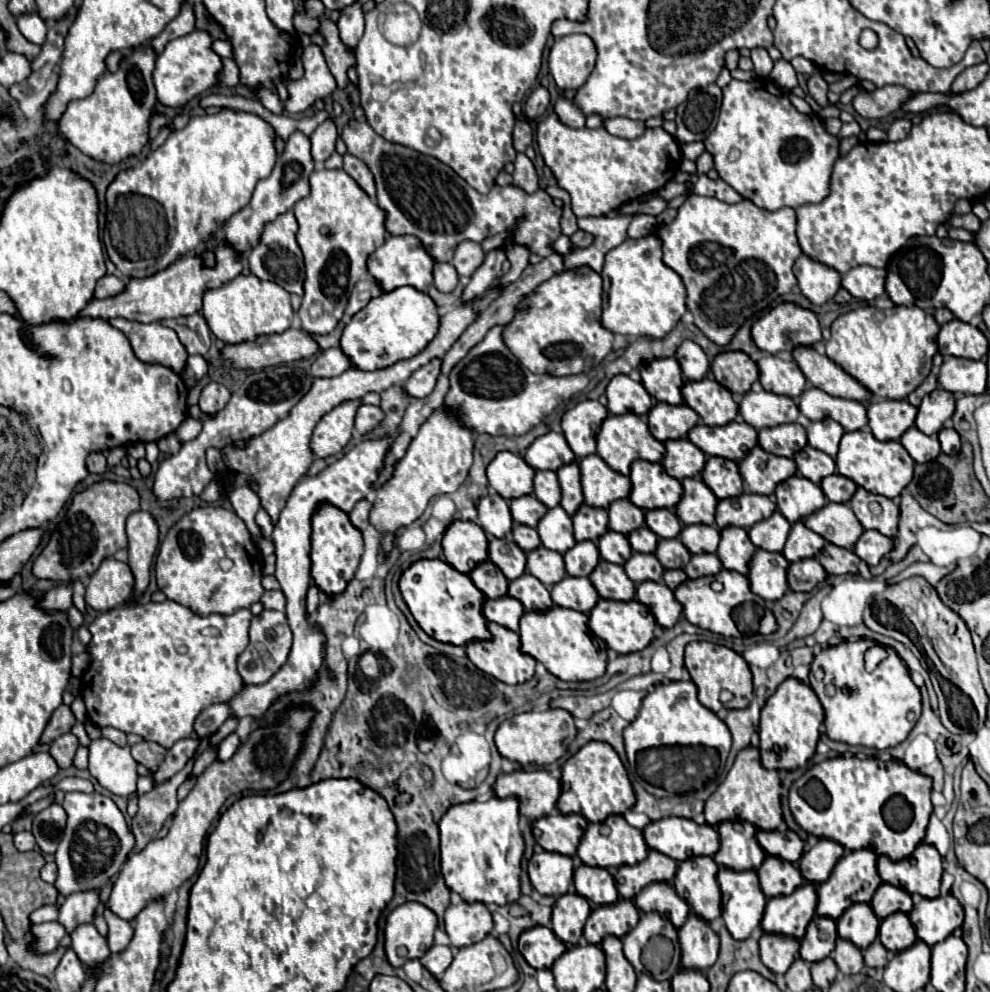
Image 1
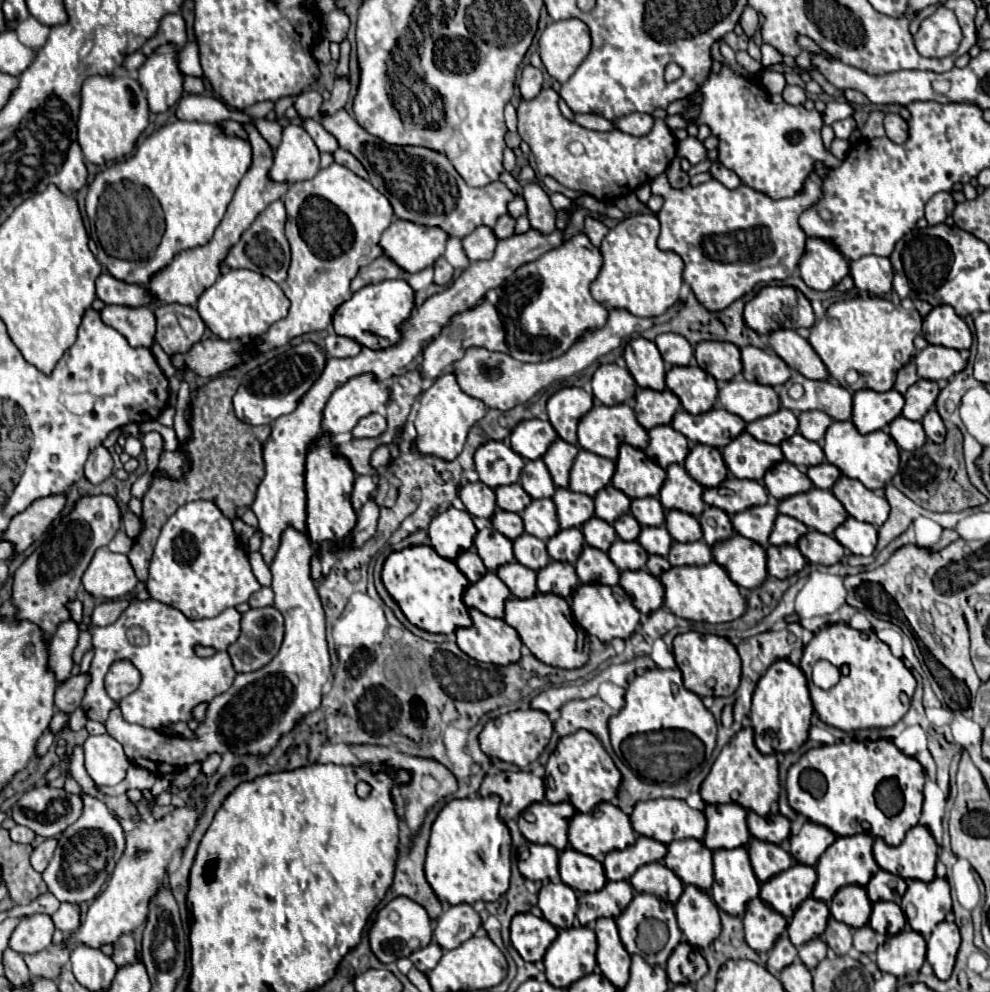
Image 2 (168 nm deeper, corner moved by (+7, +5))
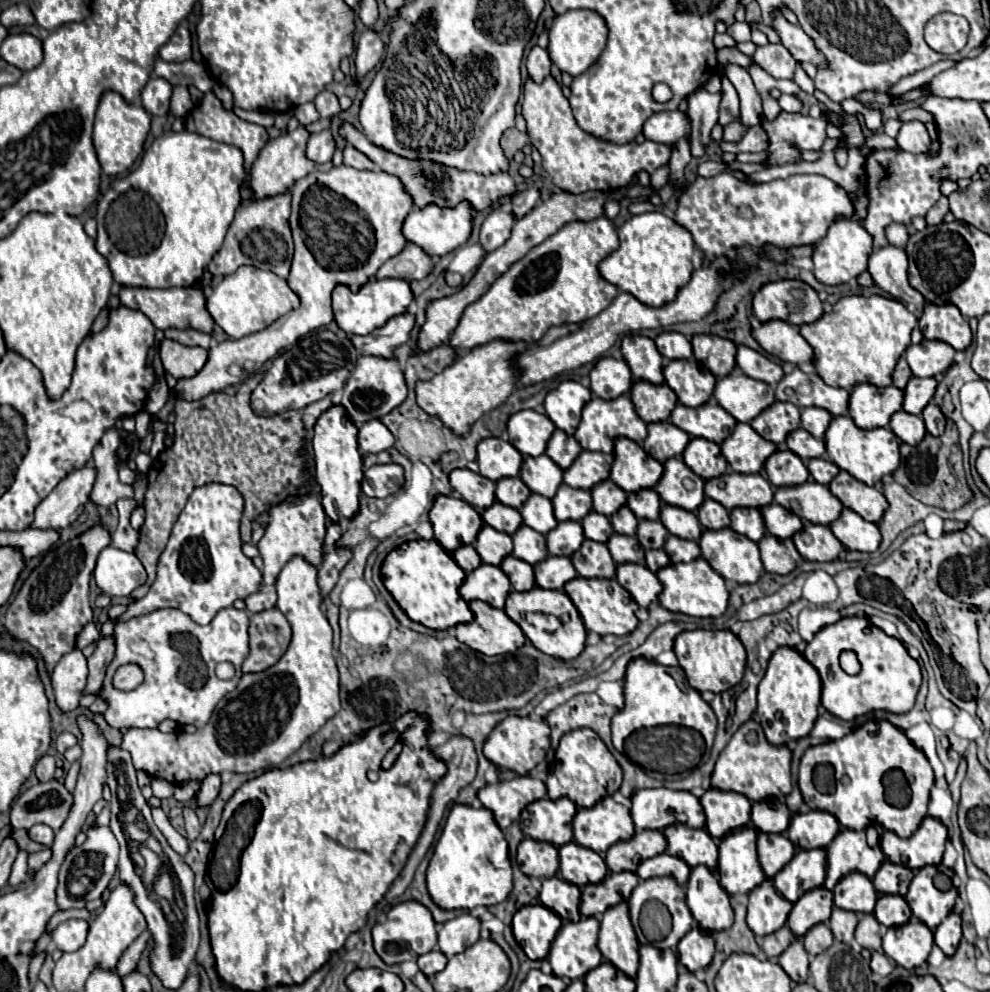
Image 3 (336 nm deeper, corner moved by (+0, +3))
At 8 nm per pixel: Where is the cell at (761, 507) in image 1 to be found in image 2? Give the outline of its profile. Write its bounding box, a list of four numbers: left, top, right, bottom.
[703,479,767,517]

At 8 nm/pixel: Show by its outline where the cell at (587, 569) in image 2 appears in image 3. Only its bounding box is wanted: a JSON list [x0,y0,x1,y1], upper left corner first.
[572,539,616,579]

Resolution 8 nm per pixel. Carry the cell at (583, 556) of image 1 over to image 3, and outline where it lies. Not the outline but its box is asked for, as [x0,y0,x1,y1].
[546,521,584,557]

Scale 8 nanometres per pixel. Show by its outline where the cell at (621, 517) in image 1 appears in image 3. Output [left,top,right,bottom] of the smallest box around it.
[590,479,626,517]

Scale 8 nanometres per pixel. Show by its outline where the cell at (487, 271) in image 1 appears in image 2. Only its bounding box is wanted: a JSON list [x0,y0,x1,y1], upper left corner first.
[493,213,515,239]

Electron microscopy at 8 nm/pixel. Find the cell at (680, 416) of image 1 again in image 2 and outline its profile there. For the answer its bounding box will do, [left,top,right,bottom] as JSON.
[635,389,681,431]

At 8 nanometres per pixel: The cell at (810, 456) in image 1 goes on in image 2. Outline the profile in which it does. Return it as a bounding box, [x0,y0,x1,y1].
[781,433,825,469]

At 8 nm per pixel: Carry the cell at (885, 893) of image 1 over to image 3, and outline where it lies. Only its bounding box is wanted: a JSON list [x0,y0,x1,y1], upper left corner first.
[872,861,912,895]

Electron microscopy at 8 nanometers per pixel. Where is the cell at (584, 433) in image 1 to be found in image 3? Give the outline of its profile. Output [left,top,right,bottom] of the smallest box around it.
[544,381,592,435]

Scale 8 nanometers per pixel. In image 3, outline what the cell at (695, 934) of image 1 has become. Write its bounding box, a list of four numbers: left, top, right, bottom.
[686,865,734,931]

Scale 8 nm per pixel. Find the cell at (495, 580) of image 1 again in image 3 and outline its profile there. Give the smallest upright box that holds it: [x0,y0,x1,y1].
[452,545,482,573]

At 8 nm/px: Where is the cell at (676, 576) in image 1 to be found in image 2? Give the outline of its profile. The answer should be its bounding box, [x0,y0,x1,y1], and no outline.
[647,555,671,577]

